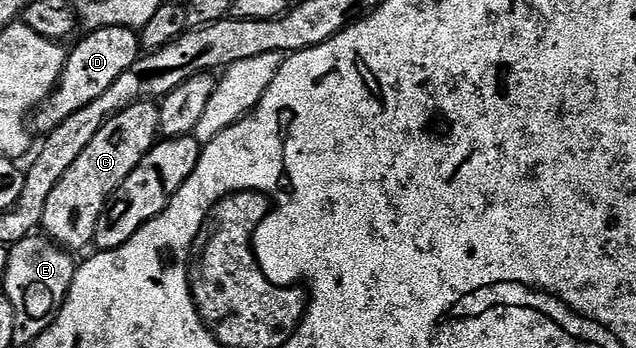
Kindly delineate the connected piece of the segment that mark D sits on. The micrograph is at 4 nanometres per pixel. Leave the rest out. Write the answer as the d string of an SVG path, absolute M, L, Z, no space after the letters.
M104 26L100 30L85 33L85 38L68 50L68 59L62 64L64 75L56 78L56 86L48 94L47 100L41 106L37 106L31 115L30 122L35 133L47 136L62 120L74 116L78 108L86 108L98 96L102 96L130 68L136 63L136 59L142 53L140 35L131 26Z

